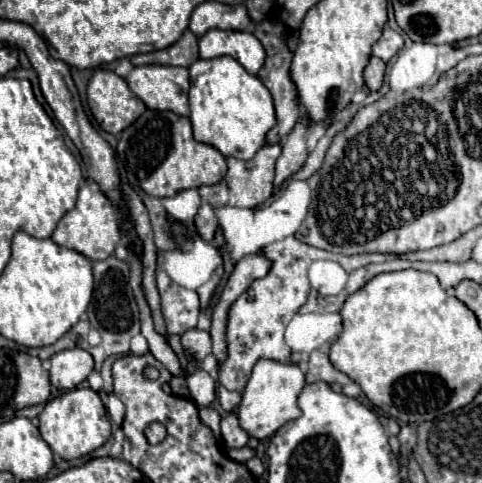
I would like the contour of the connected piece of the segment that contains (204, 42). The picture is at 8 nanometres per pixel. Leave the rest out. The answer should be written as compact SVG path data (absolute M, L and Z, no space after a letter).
M209 29L199 39L199 55L203 59L213 59L221 55L231 55L237 59L251 75L257 75L265 61L265 51L259 39L247 31L225 31Z

